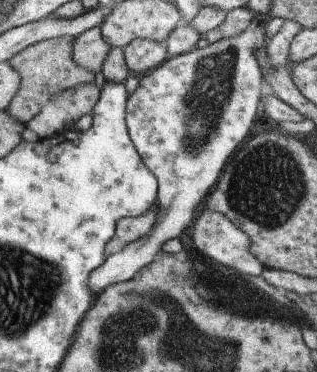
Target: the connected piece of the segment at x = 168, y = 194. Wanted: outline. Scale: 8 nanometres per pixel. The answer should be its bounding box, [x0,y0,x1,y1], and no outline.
[90,18,268,297]

